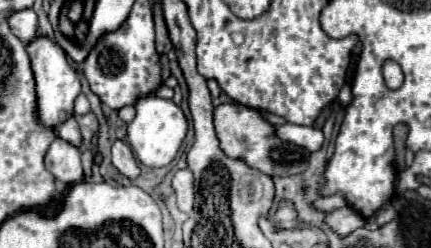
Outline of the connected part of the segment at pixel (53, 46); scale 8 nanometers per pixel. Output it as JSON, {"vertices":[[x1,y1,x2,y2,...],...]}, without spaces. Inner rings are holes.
{"vertices":[[37,37,35,41,31,41,27,45,27,53,31,57,31,67,33,67,33,75,35,75,37,121,41,125,47,125,47,127,55,129,73,115,73,103,75,103,77,95,81,93,79,77,69,67,65,51,57,43,53,43,53,41,45,39,45,37]]}

